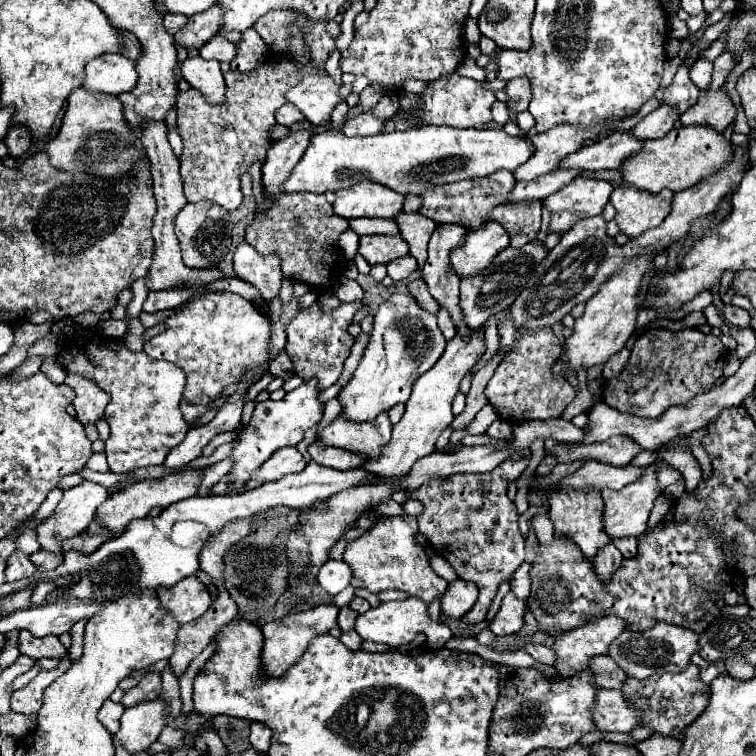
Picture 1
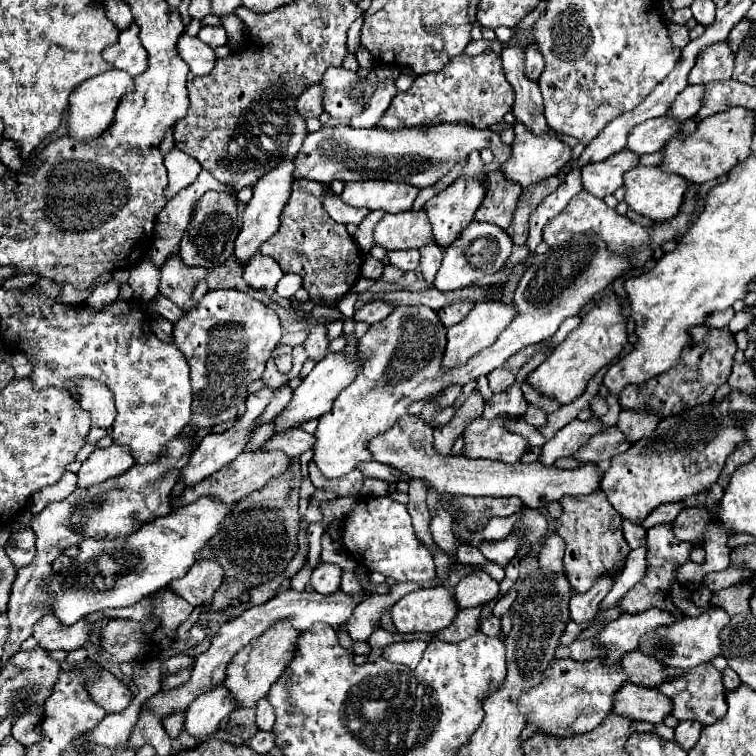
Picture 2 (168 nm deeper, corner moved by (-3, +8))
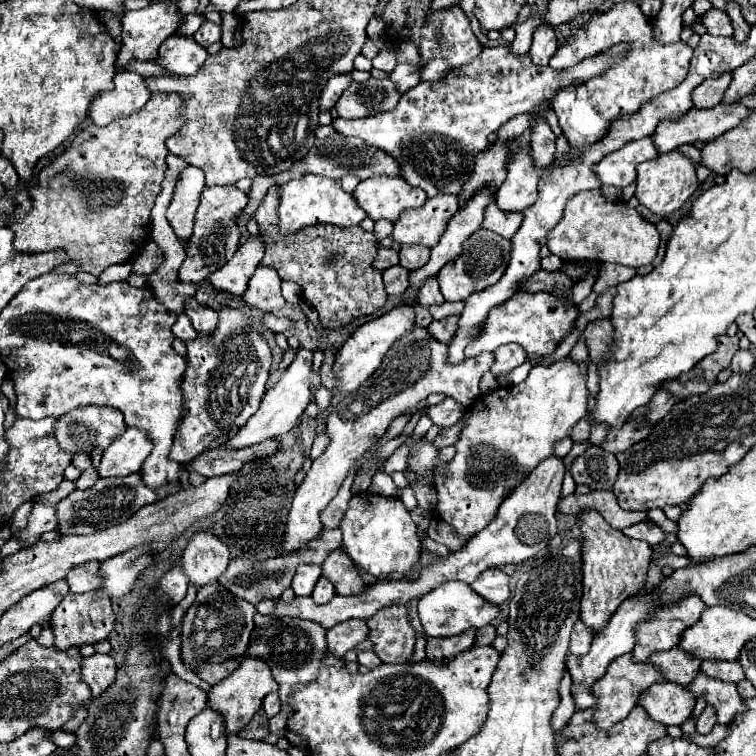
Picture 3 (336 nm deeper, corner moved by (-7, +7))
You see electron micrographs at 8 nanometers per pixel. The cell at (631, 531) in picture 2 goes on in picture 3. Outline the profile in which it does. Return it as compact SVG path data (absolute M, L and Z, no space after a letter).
M642 520L642 522L638 522L638 524L632 524L632 526L624 528L622 532L624 532L626 536L630 536L630 538L646 540L650 546L654 546L654 544L658 544L658 542L662 542L662 540L666 538L664 530L662 530L656 522L652 522L652 520Z

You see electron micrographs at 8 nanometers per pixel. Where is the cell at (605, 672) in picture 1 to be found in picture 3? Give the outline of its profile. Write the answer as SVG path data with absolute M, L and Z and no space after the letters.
M682 648L666 650L664 654L652 654L648 660L656 668L662 668L666 682L676 682L682 686L688 686L700 672L700 658L696 658L690 652L684 652Z

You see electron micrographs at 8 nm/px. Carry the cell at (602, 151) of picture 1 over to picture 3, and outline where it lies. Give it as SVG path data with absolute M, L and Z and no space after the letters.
M718 104L714 108L708 108L708 110L698 110L698 108L692 108L690 112L686 112L682 118L678 120L672 120L672 122L660 122L660 126L656 128L654 132L654 144L658 148L660 154L666 154L670 150L676 150L678 146L682 144L694 144L694 142L712 142L716 140L720 134L732 130L734 126L738 126L746 116L750 114L750 108L742 106L742 104L732 104L732 106L724 106L724 104Z

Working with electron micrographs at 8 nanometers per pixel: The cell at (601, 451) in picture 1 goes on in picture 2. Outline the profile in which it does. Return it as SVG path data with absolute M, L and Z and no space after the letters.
M624 409L620 411L620 417L618 417L618 427L630 443L650 437L656 425L658 425L658 417L652 413L644 413L644 411Z

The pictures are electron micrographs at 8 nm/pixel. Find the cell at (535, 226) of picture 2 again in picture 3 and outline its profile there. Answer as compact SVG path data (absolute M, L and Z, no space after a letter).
M632 2L616 4L612 10L598 14L588 24L576 28L572 38L552 56L550 66L554 70L566 70L570 66L576 66L576 62L620 42L626 42L630 46L624 62L610 68L600 78L592 78L580 86L560 90L552 100L552 108L558 114L560 128L566 134L570 146L576 146L576 150L584 150L584 146L592 146L592 142L598 142L608 132L610 122L616 116L636 112L642 102L678 86L688 74L692 48L684 42L676 42L672 46L656 42L652 38L652 26L648 26L648 18L642 14L640 6Z

